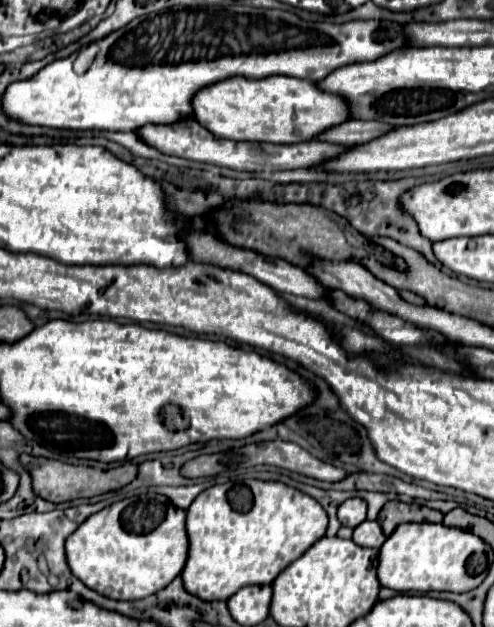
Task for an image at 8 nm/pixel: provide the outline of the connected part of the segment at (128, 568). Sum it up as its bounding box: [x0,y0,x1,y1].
[66,494,188,600]

